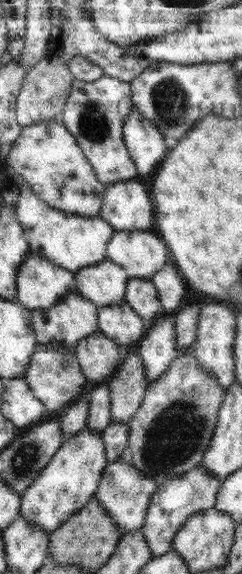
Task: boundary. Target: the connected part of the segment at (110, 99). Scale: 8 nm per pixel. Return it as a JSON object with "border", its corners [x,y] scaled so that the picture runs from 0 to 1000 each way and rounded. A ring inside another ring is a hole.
{"border":[[[434,131],[376,143],[298,136],[285,171],[244,209],[318,244],[401,312],[442,324],[483,315],[550,314],[570,305],[504,233],[545,185],[541,152],[525,141]]]}

